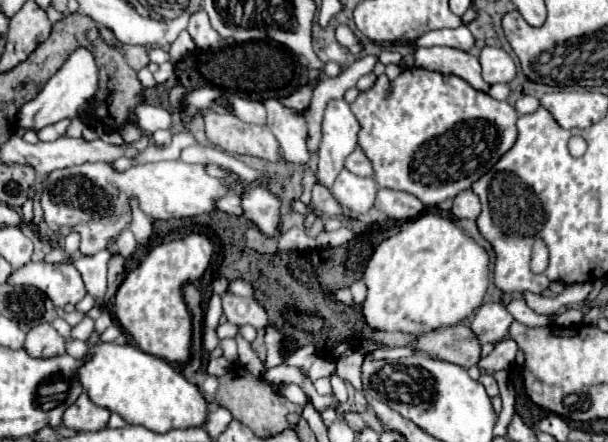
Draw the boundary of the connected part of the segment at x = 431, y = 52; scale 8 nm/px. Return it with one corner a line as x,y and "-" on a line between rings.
430,46
430,48
416,48
414,52
416,66
424,70
434,70
440,74
454,74
466,80
474,90
488,92
490,86
480,78
480,64
476,56
456,48
444,46

